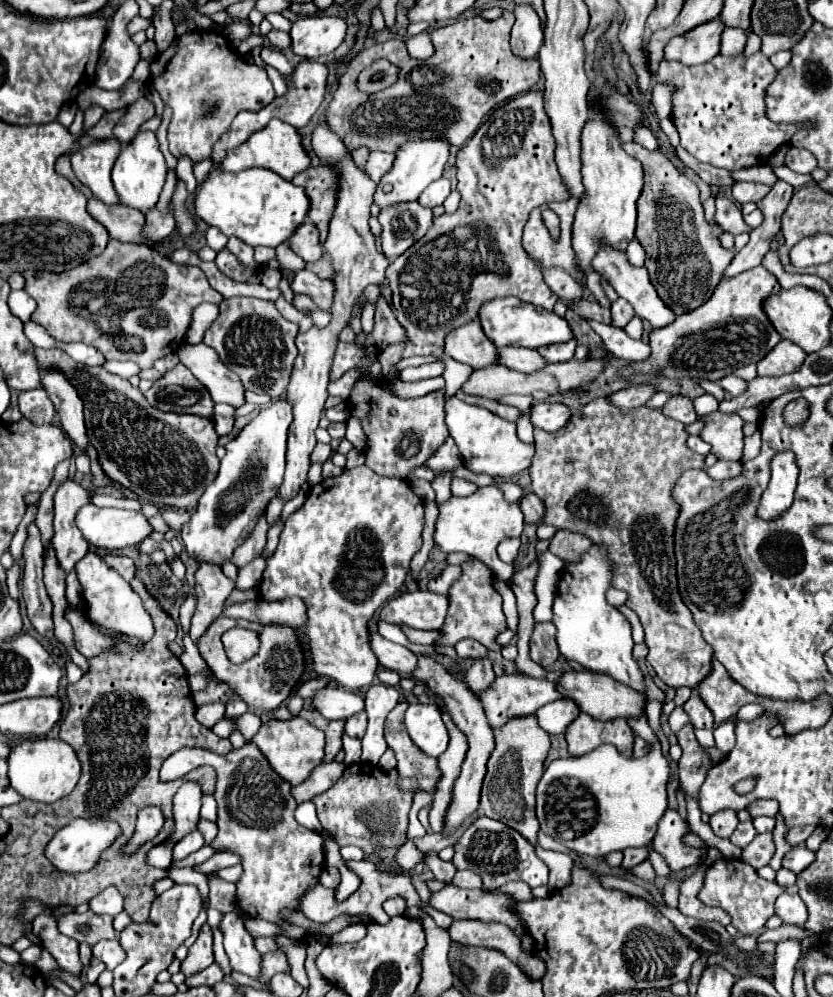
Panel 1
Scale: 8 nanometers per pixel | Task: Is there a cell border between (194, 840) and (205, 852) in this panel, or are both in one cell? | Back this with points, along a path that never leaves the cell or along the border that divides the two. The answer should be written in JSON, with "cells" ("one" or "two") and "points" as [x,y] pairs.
{"cells":"two","points":[[172,860],[180,860],[186,858],[189,854],[192,854],[193,852],[200,850],[205,845]]}

